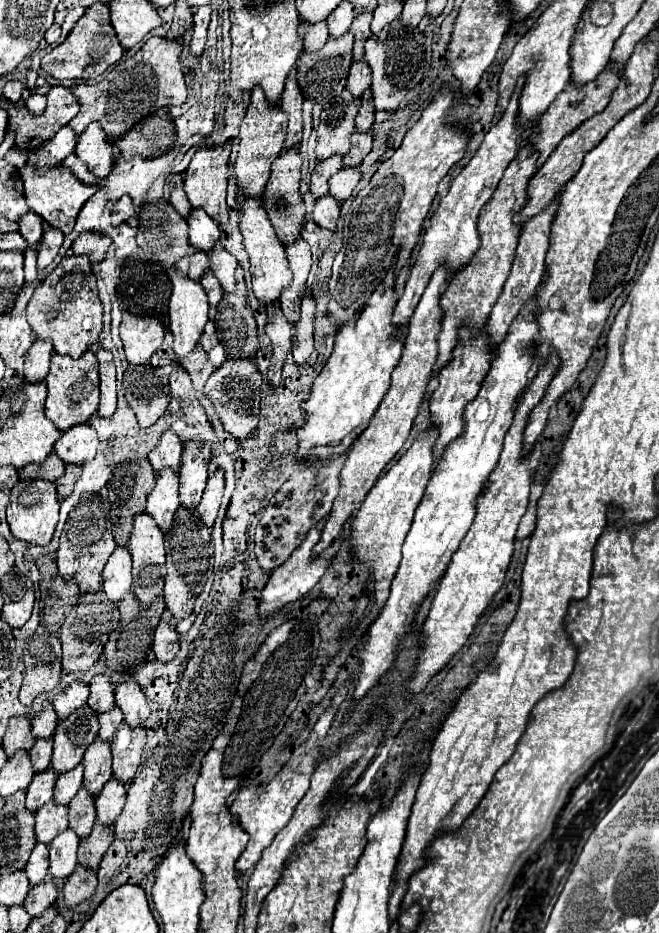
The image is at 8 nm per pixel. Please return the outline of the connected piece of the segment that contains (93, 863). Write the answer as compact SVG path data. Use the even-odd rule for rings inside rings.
M95 822L93 832L81 840L79 852L77 852L77 862L83 868L99 868L99 862L107 848L113 842L113 828L105 826L101 822Z

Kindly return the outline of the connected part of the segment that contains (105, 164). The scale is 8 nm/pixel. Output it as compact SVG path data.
M93 122L89 128L79 136L75 156L87 164L87 168L97 178L107 178L113 168L113 146L107 142L103 128Z

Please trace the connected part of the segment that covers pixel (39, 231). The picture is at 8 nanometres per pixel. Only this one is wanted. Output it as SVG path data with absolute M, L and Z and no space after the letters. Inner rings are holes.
M27 212L23 218L19 218L19 234L29 242L29 244L37 244L43 236L43 226L41 226L41 218L35 212Z

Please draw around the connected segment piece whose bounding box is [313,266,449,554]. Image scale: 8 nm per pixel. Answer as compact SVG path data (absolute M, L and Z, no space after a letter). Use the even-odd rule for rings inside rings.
M439 266L433 272L417 308L409 320L407 336L405 336L405 350L403 350L401 362L397 364L397 368L391 374L391 388L385 394L383 402L379 404L375 416L371 418L371 424L365 428L363 436L359 436L359 440L355 440L355 444L349 450L349 458L341 470L341 490L333 502L329 520L327 520L323 534L321 534L321 542L317 542L317 546L313 548L315 554L323 552L339 536L345 522L351 518L351 514L365 500L367 492L373 488L373 484L379 478L379 474L383 472L383 468L401 450L403 442L407 440L407 436L411 432L413 420L419 412L421 400L425 396L425 388L433 376L433 366L435 366L437 354L439 354L437 352L437 336L439 336L441 320L443 320L443 308L441 308L439 300L441 300L445 286L447 286L447 278L449 278L447 266Z

